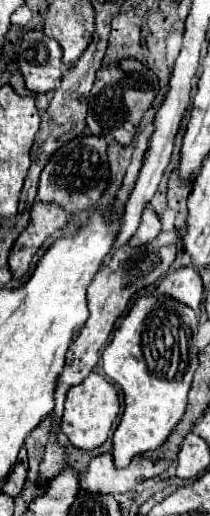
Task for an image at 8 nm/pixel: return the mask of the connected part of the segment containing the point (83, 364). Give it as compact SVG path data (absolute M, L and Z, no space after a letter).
M174 228L170 232L160 232L152 242L144 244L144 246L138 246L138 248L132 248L132 246L122 246L110 260L110 264L102 266L98 270L98 274L94 276L94 280L90 282L88 286L88 310L90 310L90 318L86 320L84 328L80 330L78 338L74 340L74 344L68 348L68 354L66 354L66 366L62 370L62 374L58 376L58 384L56 384L56 406L54 406L54 428L52 428L52 436L50 436L50 442L46 446L46 454L42 456L42 462L40 462L40 478L38 478L38 484L44 486L50 478L54 478L58 472L62 472L68 462L66 462L66 456L64 456L64 448L60 446L58 442L58 420L62 416L62 410L64 410L64 398L66 398L66 392L74 386L74 384L80 384L92 370L94 366L98 364L100 360L100 350L104 348L104 344L108 342L108 336L110 332L114 330L116 326L116 320L124 314L124 310L128 308L128 302L144 288L152 286L154 280L158 280L160 276L164 276L172 264L172 260L176 258L176 252L178 252L178 242L182 240L182 234L184 230L180 228Z

